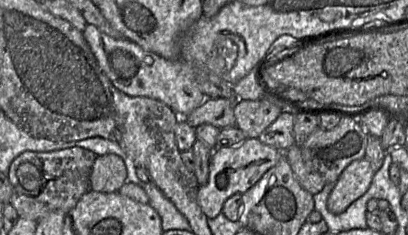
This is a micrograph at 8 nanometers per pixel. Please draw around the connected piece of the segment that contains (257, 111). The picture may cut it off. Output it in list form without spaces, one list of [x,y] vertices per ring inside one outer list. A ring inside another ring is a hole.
[[[237,100],[234,105],[235,126],[246,138],[257,138],[282,112],[279,106],[267,100]]]

